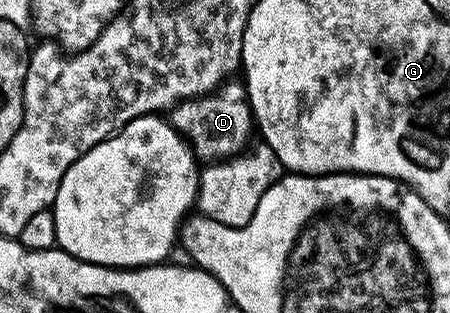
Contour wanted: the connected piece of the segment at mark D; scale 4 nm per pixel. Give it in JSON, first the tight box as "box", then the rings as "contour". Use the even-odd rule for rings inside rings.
{"box":[169,80,251,164],"contour":[[[228,80],[215,91],[213,96],[188,98],[176,105],[170,111],[169,121],[188,142],[200,163],[210,164],[221,162],[223,159],[240,155],[248,149],[247,141],[251,138],[251,106],[247,103],[247,90],[236,80]]]}

